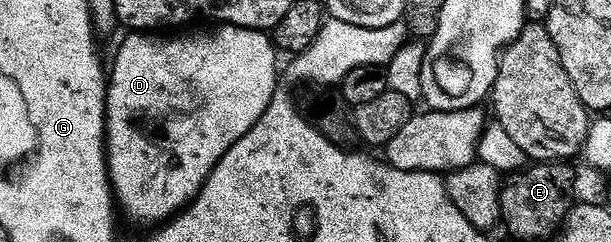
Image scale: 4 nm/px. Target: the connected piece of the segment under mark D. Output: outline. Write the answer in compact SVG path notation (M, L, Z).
M218 23L216 26L209 26L206 32L189 32L186 36L165 36L169 34L129 34L125 41L117 48L117 57L113 60L113 72L108 73L107 87L105 90L105 170L109 173L109 187L113 190L113 198L116 207L130 220L133 224L149 224L148 226L157 226L162 222L174 217L201 189L201 183L211 174L211 170L219 162L219 158L223 158L223 154L227 154L227 150L231 146L235 146L235 142L239 142L239 138L243 138L243 134L247 134L247 130L251 130L251 126L255 126L255 122L259 122L259 118L263 114L263 110L267 110L267 106L271 102L273 93L278 91L277 84L277 56L278 49L275 47L272 39L260 28L240 28L234 24Z

